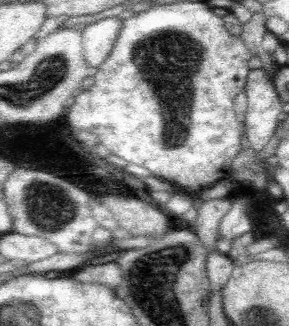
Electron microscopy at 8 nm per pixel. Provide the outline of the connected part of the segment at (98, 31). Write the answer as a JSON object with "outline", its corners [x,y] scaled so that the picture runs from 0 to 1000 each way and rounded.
{"outline":[[[401,52],[353,55],[301,77],[284,95],[291,187],[304,212],[339,212],[381,169],[426,61]]]}

